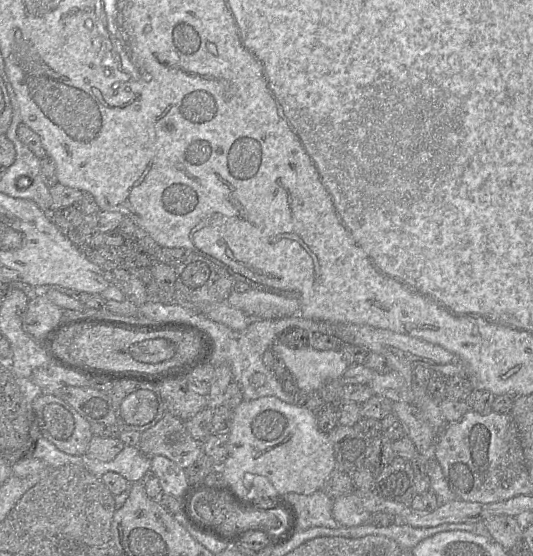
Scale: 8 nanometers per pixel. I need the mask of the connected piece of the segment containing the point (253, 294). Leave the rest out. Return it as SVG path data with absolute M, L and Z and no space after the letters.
M256 289L243 293L231 292L226 302L242 310L251 319L279 319L299 314L296 299Z

